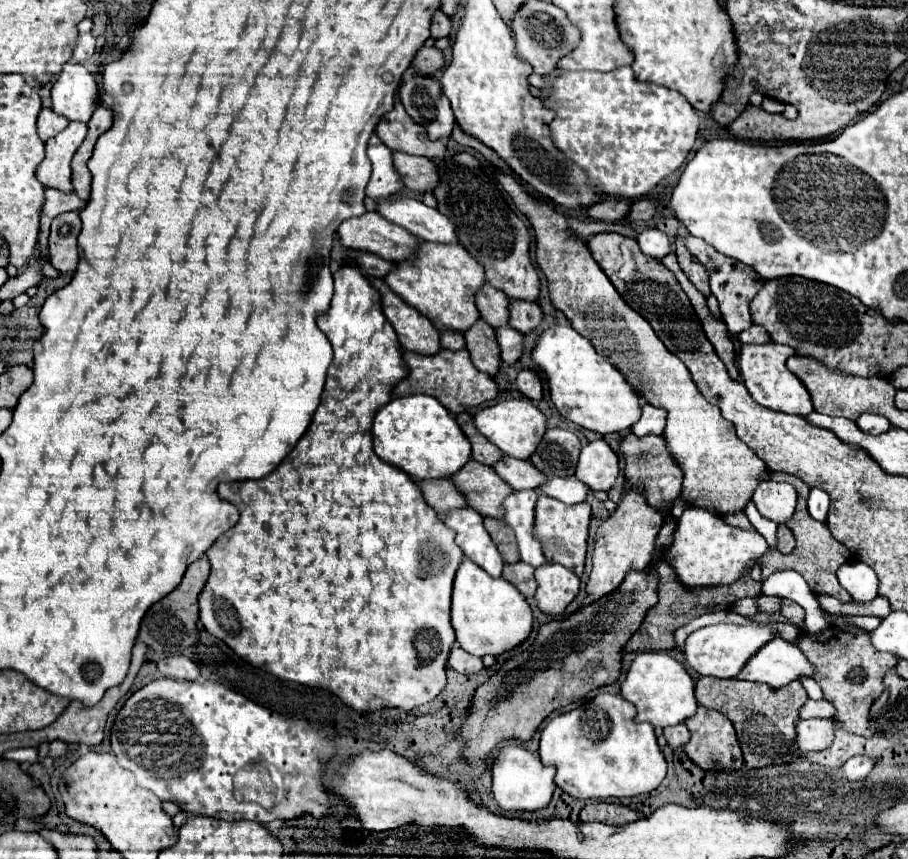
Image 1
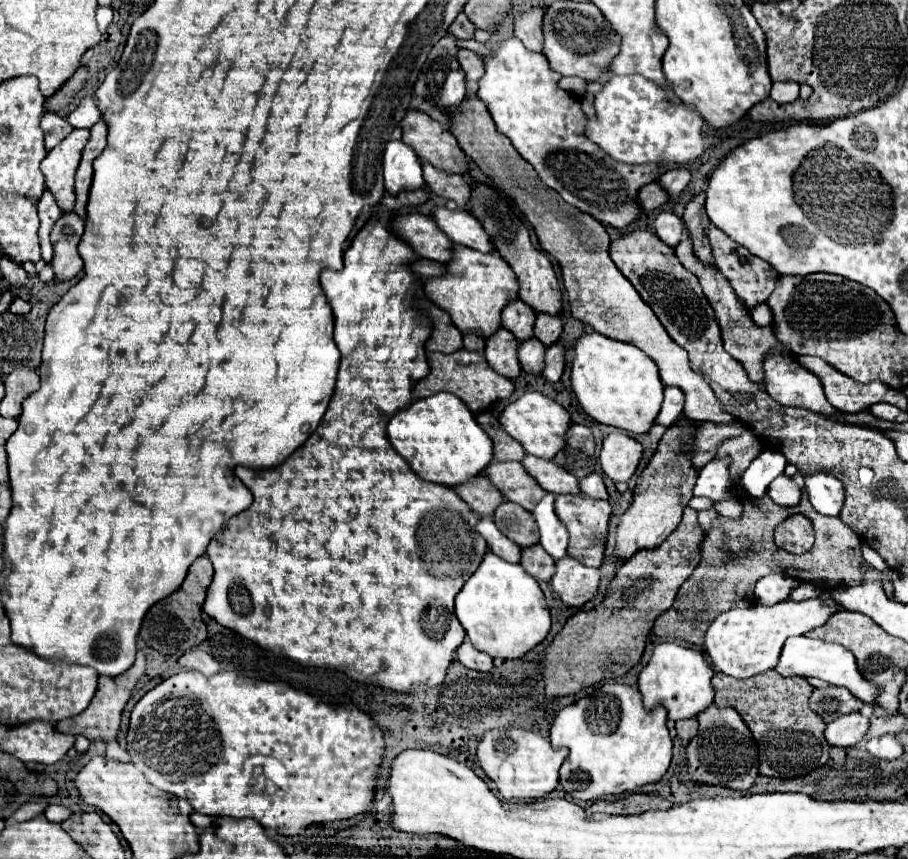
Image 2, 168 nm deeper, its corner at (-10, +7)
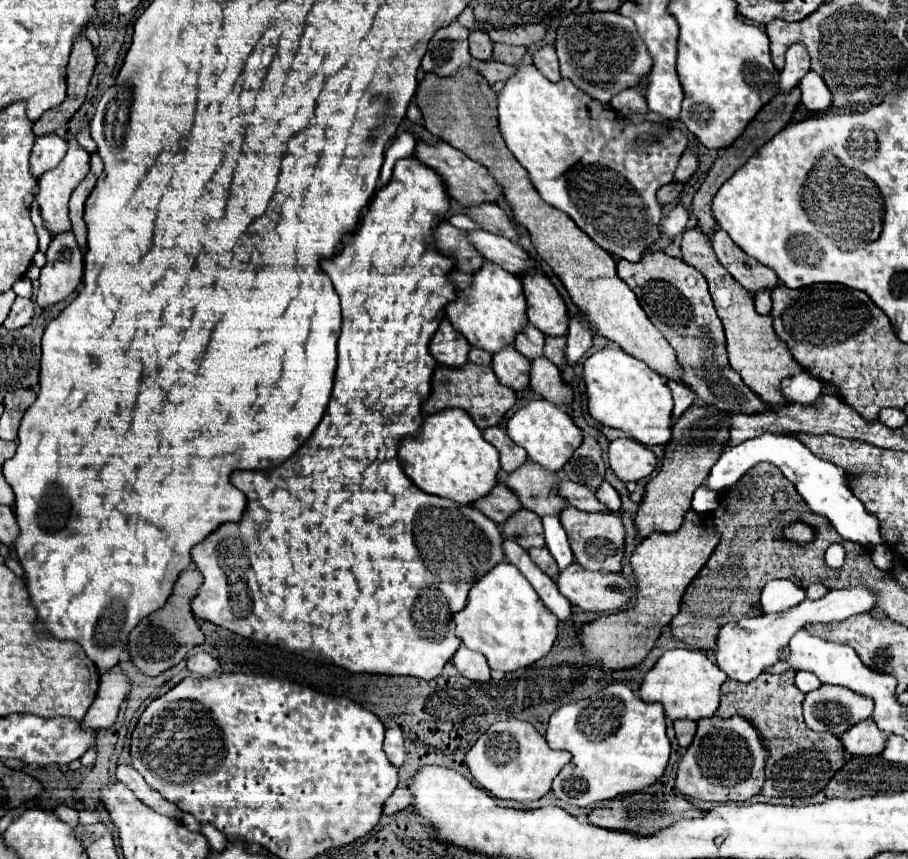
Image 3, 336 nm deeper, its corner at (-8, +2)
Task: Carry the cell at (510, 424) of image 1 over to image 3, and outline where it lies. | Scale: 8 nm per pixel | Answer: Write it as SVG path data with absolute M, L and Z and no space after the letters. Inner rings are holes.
M544 398L528 402L514 416L510 416L506 422L506 432L518 446L528 452L530 460L540 464L548 472L558 472L568 462L572 452L582 444L582 432L572 422L572 418Z

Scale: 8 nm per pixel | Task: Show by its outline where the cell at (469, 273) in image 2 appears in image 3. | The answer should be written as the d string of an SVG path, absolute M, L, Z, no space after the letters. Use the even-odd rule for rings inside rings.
M484 260L482 268L472 278L472 286L464 292L458 292L456 300L446 306L446 318L472 346L488 350L492 354L502 350L504 346L512 344L516 332L520 332L528 324L526 298L520 278Z

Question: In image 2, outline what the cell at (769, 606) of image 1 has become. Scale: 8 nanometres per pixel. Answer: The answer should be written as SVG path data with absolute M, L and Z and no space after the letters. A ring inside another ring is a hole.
M800 583L798 589L792 591L790 599L794 601L804 601L804 599L812 599L812 597L818 597L822 591L814 585L814 583Z

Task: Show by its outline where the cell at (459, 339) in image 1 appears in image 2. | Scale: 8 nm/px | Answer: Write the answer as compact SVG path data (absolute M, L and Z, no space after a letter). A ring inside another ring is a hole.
M464 335L464 349L482 353L484 347L486 347L486 341L482 337L478 337L478 335Z

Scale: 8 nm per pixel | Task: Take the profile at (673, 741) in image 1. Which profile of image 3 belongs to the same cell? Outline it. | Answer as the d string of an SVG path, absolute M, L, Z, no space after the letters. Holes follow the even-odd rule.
M676 720L674 722L674 730L676 730L676 740L680 746L688 746L696 734L696 722L692 720Z

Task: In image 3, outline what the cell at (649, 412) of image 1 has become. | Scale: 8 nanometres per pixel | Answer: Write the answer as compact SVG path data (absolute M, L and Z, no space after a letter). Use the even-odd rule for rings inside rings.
M670 380L670 382L668 382L668 388L672 390L672 398L674 398L672 420L678 420L678 418L682 416L682 412L694 404L696 394L694 394L690 388L686 388L686 386L682 386L682 384L674 382L674 380Z

